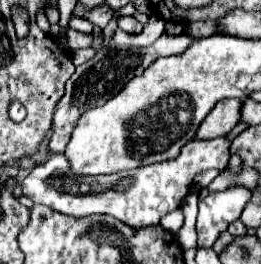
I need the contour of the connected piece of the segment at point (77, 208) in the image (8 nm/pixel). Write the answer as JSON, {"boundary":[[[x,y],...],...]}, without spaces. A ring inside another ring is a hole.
{"boundary":[[[214,137],[208,141],[194,139],[190,141],[178,159],[170,163],[154,163],[148,167],[138,167],[130,171],[118,171],[114,175],[98,175],[84,177],[68,171],[66,157],[50,157],[46,163],[34,167],[30,175],[20,183],[22,195],[32,203],[42,203],[52,207],[58,213],[72,217],[86,215],[112,215],[122,223],[140,229],[148,225],[156,225],[166,213],[178,209],[188,195],[194,177],[206,169],[224,171],[230,159],[230,141],[228,137]]]}

